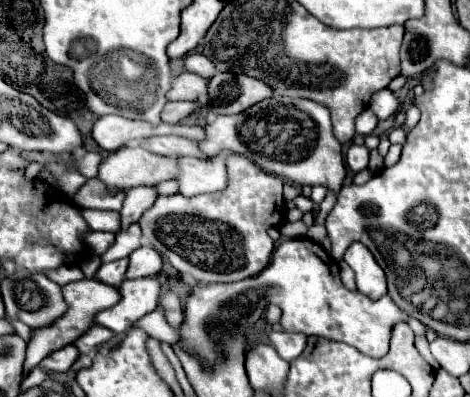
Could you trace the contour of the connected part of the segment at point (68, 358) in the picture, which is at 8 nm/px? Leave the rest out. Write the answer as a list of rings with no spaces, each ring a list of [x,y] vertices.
[[[64,346],[60,350],[54,350],[52,354],[48,354],[42,362],[40,362],[40,368],[44,372],[66,372],[70,370],[70,366],[74,364],[78,356],[78,350],[74,346]]]

